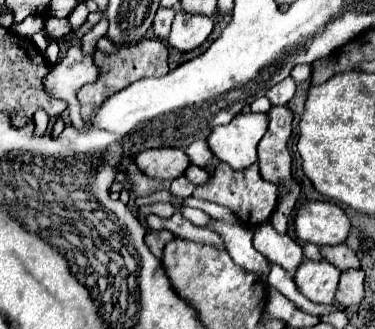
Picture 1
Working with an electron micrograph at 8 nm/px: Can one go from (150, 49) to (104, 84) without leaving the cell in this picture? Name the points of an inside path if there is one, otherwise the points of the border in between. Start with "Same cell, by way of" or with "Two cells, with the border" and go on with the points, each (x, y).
Same cell, by way of (146, 49)

